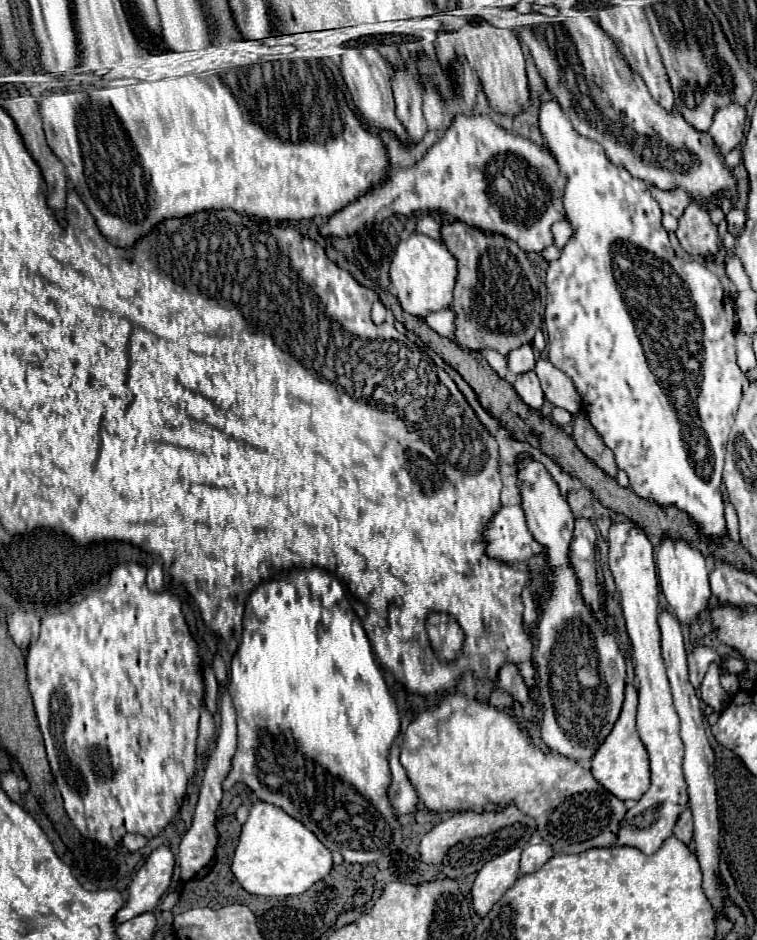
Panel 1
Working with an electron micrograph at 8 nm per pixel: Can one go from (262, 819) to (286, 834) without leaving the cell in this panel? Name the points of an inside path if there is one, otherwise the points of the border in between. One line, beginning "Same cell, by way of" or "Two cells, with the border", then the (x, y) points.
Same cell, by way of (274, 826)

